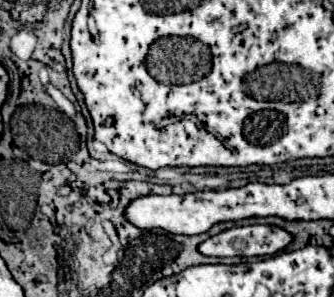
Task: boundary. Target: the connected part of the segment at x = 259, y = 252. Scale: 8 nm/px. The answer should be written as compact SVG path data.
M235 226L207 238L197 246L205 256L273 256L283 252L291 242L293 234L281 230L279 226Z

